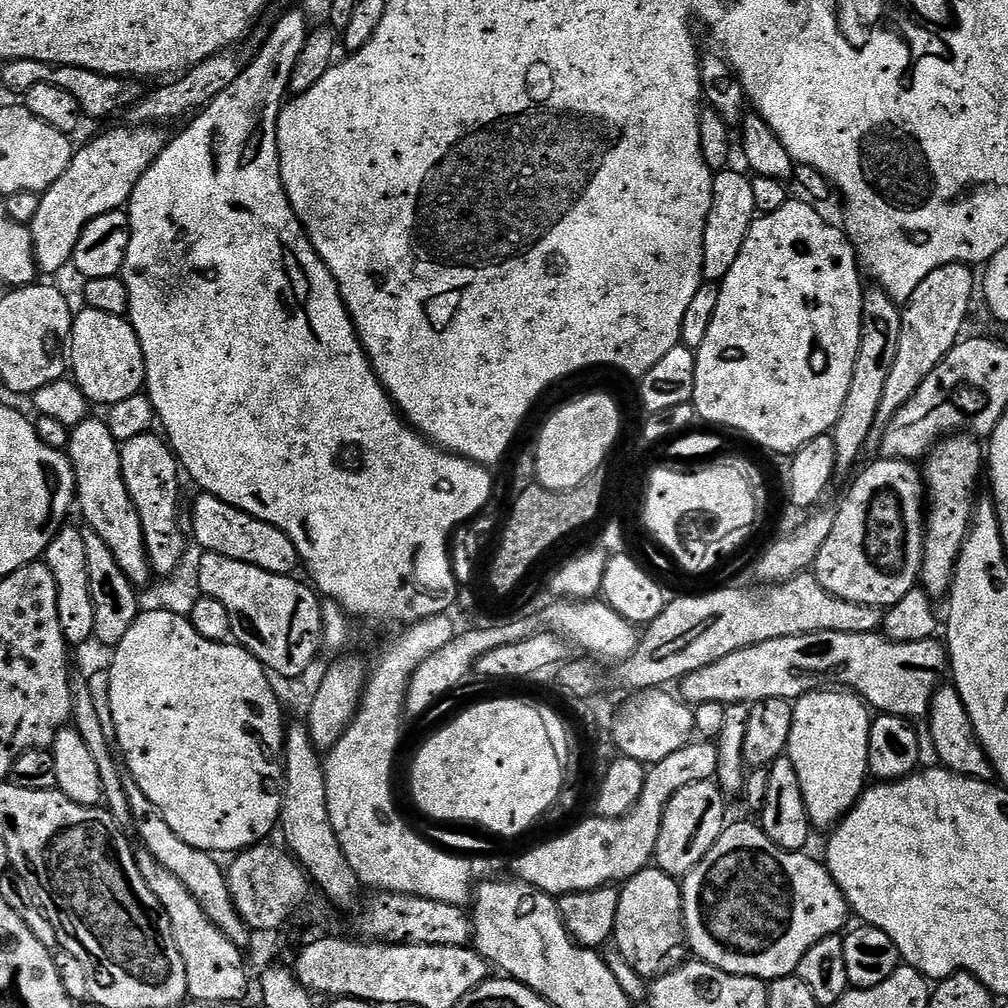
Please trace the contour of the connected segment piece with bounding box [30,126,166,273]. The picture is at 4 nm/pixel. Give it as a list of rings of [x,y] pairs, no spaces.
[[[127,126],[112,128],[89,142],[85,148],[75,149],[70,166],[40,197],[38,214],[30,227],[36,251],[36,266],[41,273],[60,272],[69,267],[82,230],[94,218],[123,209],[132,197],[138,178],[150,170],[150,166],[162,154],[166,143],[161,129],[156,126]]]

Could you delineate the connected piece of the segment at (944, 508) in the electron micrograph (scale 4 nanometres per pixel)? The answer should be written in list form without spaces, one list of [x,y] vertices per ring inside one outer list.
[[[949,434],[934,445],[922,464],[922,472],[930,489],[930,519],[926,524],[926,559],[920,569],[919,583],[932,598],[947,597],[952,586],[952,576],[956,572],[956,559],[960,557],[964,540],[968,536],[968,527],[972,524],[974,505],[978,500],[976,483],[982,480],[982,448],[975,443],[979,444],[971,435]]]

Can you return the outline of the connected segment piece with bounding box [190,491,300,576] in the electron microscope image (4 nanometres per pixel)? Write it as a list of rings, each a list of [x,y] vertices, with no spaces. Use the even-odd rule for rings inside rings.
[[[201,491],[200,497],[192,504],[192,528],[190,524],[190,536],[201,544],[204,552],[213,552],[214,554],[222,554],[226,558],[234,558],[238,562],[246,562],[250,566],[258,566],[262,570],[266,570],[270,574],[282,574],[287,576],[295,573],[300,564],[300,555],[294,546],[294,542],[282,530],[278,530],[274,526],[270,526],[266,522],[262,522],[258,518],[254,518],[250,514],[246,514],[242,509],[230,506],[226,502],[222,502],[218,497],[212,496],[210,493]]]

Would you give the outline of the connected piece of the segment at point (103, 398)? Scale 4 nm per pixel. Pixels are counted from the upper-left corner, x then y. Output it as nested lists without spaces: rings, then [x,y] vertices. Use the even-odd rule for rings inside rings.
[[[84,306],[75,313],[72,321],[72,360],[70,356],[70,372],[76,381],[76,385],[86,394],[86,398],[93,405],[104,404],[111,406],[122,402],[122,398],[141,395],[145,387],[144,355],[142,346],[138,342],[138,334],[132,329],[131,323],[125,317],[114,314],[102,314],[102,310]]]

